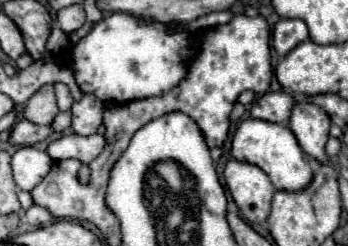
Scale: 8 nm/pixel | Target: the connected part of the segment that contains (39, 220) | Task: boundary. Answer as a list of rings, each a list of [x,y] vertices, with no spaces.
[[[32,204],[28,210],[26,210],[26,220],[30,222],[30,224],[34,224],[34,226],[48,226],[48,224],[52,224],[52,214],[46,210],[46,208],[42,208],[42,206],[38,206],[38,204]]]

